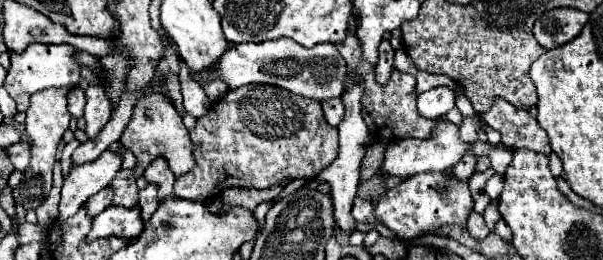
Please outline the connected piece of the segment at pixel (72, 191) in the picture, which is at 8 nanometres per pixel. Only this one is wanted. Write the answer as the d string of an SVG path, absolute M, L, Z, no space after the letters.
M105 150L97 160L73 166L69 176L65 178L59 202L59 218L55 224L61 224L69 216L73 216L81 204L85 204L93 194L101 188L107 188L115 174L121 170L123 154L115 150Z

